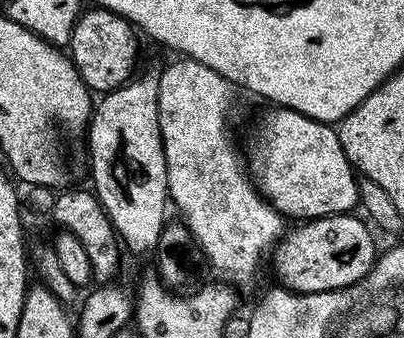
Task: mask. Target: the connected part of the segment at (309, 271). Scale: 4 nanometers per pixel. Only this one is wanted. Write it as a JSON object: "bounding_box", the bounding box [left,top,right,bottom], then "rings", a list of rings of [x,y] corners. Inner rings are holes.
{"bounding_box":[275,213,379,293],"rings":[[[340,213],[315,217],[298,224],[298,229],[290,228],[275,246],[278,282],[294,293],[326,293],[362,281],[379,256],[374,230],[362,221],[353,213]]]}

